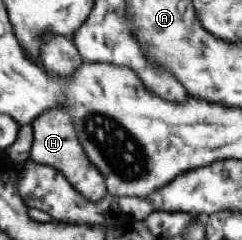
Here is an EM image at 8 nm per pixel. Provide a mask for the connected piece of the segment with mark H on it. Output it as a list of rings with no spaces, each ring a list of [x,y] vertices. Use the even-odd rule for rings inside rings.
[[[52,107],[44,111],[42,115],[36,116],[29,124],[31,126],[33,137],[29,150],[29,159],[40,164],[46,164],[55,168],[82,196],[86,202],[100,202],[108,197],[105,188],[104,178],[97,171],[97,168],[86,158],[85,150],[80,146],[76,138],[76,131],[70,115],[62,107]]]

